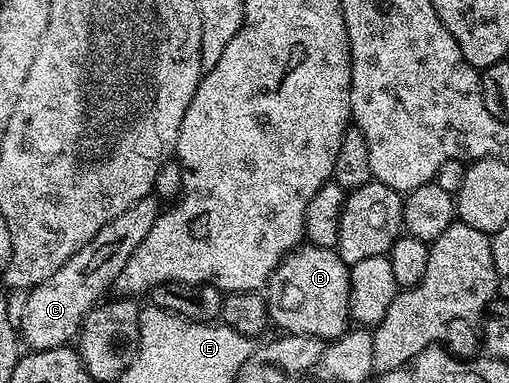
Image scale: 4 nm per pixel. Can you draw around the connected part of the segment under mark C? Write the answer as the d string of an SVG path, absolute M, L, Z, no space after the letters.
M155 195L143 196L137 204L130 206L130 210L106 222L106 226L102 226L102 230L98 230L98 234L94 234L94 238L86 242L82 250L62 262L62 266L58 266L58 270L54 270L50 278L30 289L25 295L28 297L24 300L20 316L18 312L18 332L31 351L63 348L77 339L89 312L101 303L105 295L103 292L115 285L118 274L122 274L122 266L130 262L130 254L138 250L142 238L146 238L150 226L154 226L161 211L161 201Z

